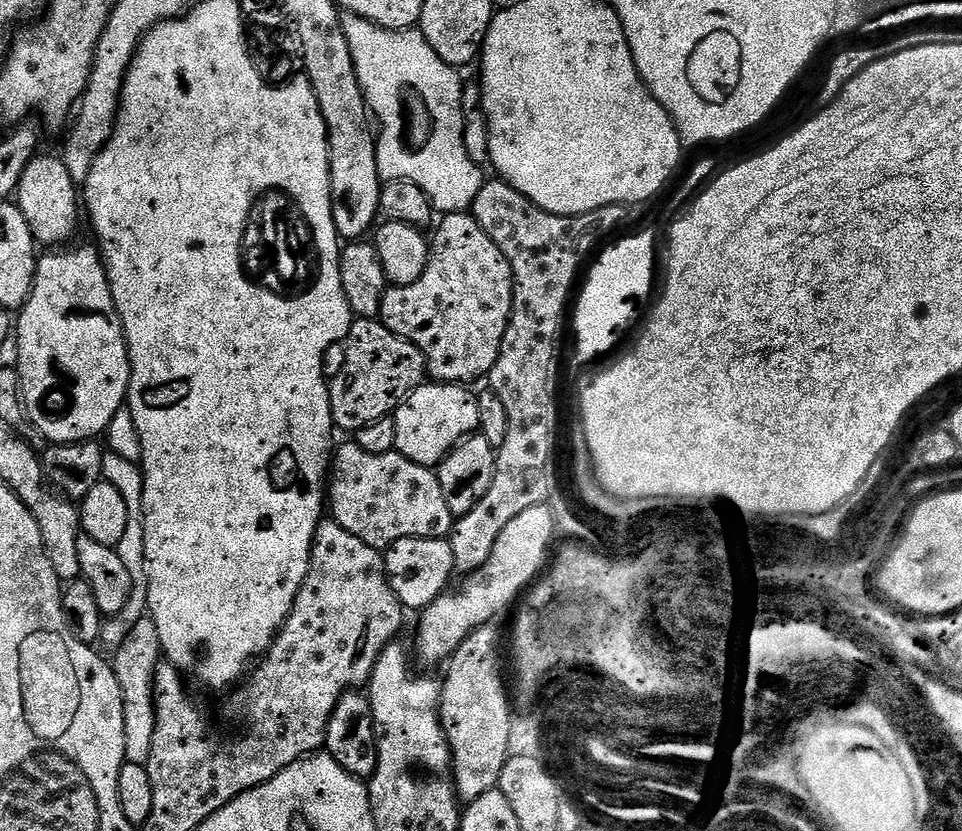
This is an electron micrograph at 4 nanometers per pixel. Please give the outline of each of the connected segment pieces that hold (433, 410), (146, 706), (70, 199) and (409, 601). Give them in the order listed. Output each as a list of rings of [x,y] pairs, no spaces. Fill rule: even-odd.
[[[425,382],[415,388],[396,408],[394,442],[396,451],[418,466],[435,469],[459,444],[479,429],[477,393],[462,384]]]
[[[144,615],[134,622],[134,630],[126,634],[126,642],[114,650],[110,663],[118,678],[118,686],[122,690],[124,703],[124,733],[126,746],[124,759],[129,764],[147,765],[150,758],[150,746],[154,742],[154,698],[152,697],[152,683],[156,677],[156,667],[162,663],[158,626],[154,626],[151,616]]]
[[[37,154],[26,170],[22,170],[14,203],[22,210],[22,218],[26,218],[37,245],[44,247],[45,244],[45,249],[52,250],[71,241],[68,239],[75,234],[80,216],[82,220],[82,208],[78,203],[78,185],[70,178],[63,159],[59,155],[44,155]]]
[[[402,538],[398,542],[394,542],[383,553],[384,557],[384,573],[388,575],[388,584],[394,590],[394,594],[405,609],[423,610],[430,607],[439,596],[443,596],[448,584],[454,577],[454,569],[456,559],[452,553],[451,543],[447,539],[435,540],[434,538]]]

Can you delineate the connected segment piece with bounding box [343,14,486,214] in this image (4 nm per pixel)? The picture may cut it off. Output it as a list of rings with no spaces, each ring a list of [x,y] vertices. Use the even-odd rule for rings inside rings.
[[[351,14],[345,15],[343,21],[360,89],[368,111],[378,125],[376,157],[381,181],[416,184],[429,197],[437,213],[468,212],[474,198],[478,198],[478,190],[482,190],[486,176],[480,173],[483,172],[481,165],[470,162],[470,154],[466,154],[461,73],[434,54],[430,42],[426,42],[419,30],[390,30]]]

